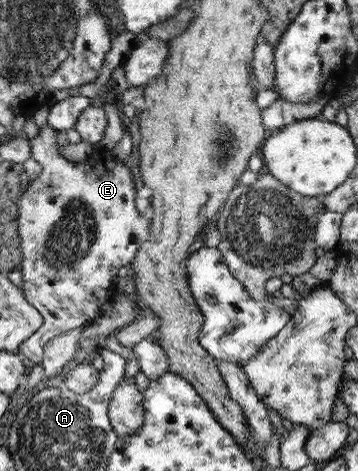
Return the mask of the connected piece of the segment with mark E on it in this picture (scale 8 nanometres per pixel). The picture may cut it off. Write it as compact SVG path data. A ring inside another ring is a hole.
M50 125L44 126L38 136L31 140L33 157L43 166L42 175L33 180L17 202L18 227L24 252L20 270L25 279L23 288L45 317L45 324L28 339L21 348L22 354L36 364L42 365L47 353L47 346L54 339L68 332L88 327L104 315L104 306L116 299L118 273L122 267L132 264L136 251L150 239L150 221L136 211L134 195L136 187L132 181L132 169L113 153L96 153L88 163L66 159L60 151L60 143Z

